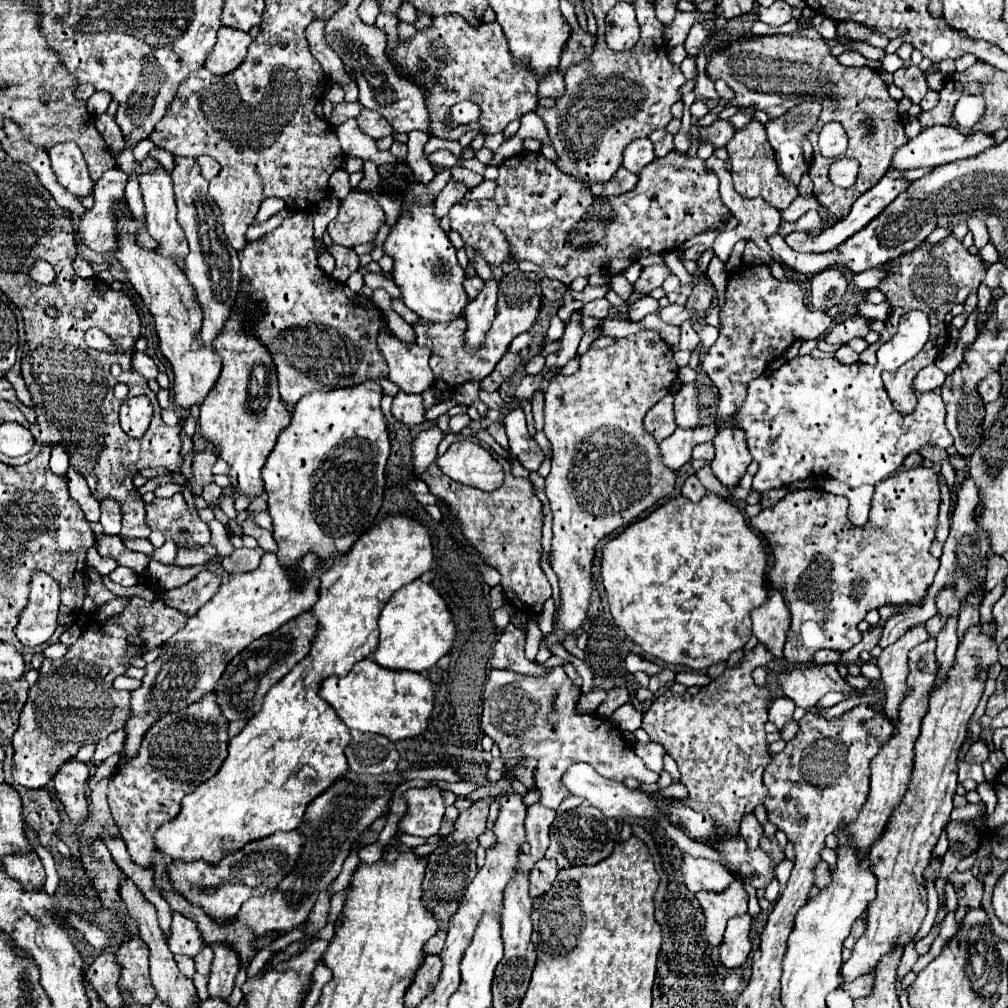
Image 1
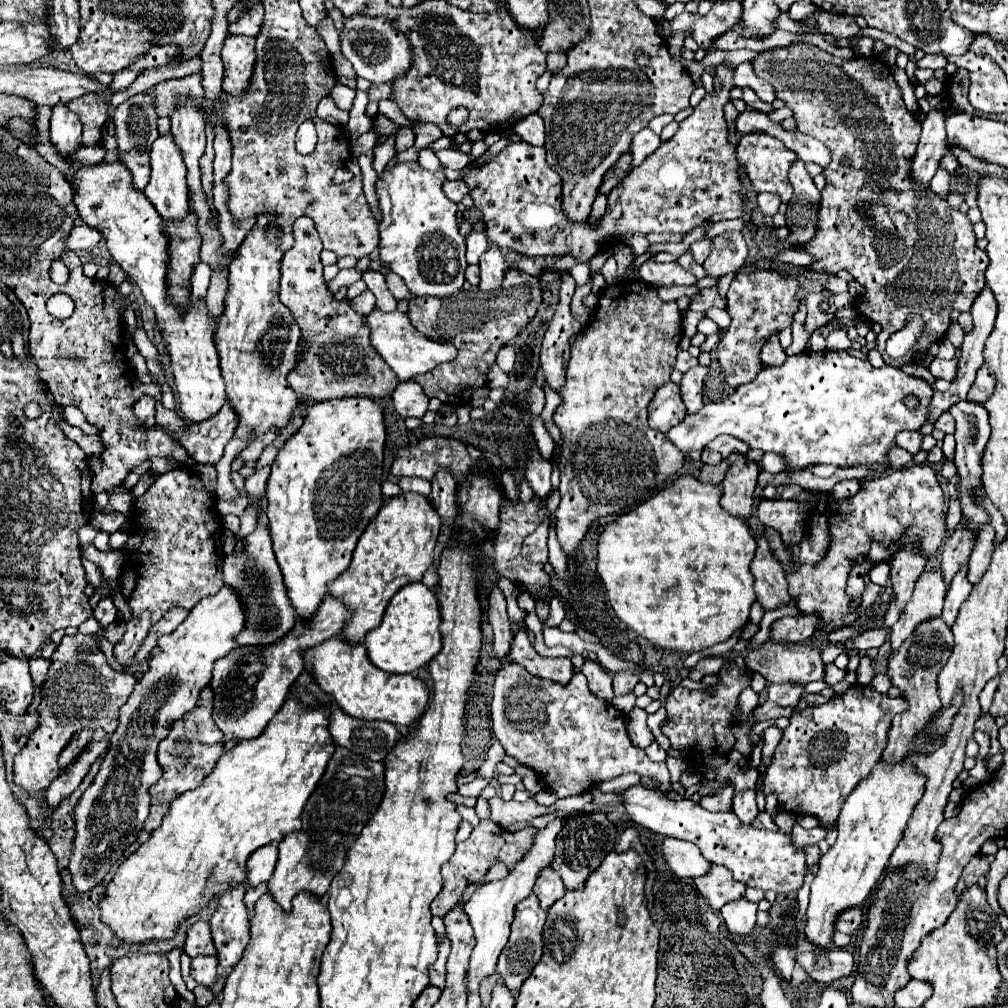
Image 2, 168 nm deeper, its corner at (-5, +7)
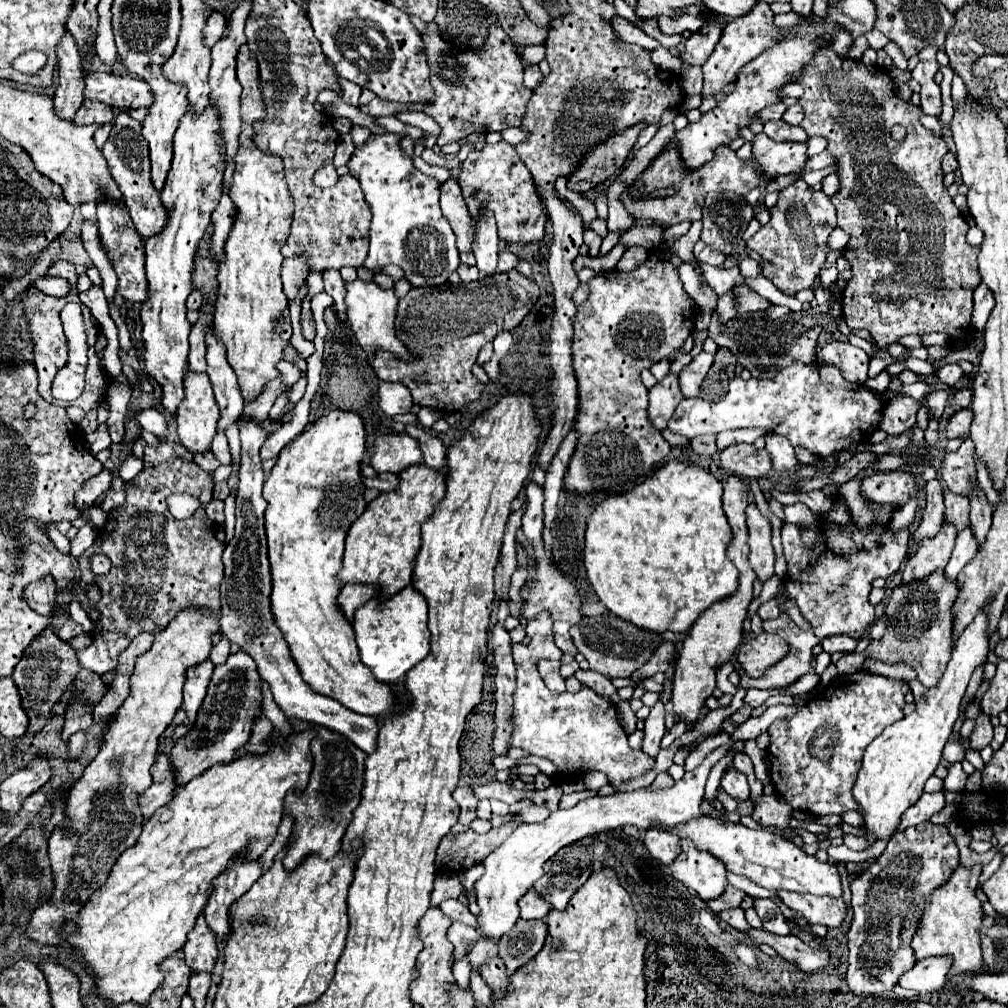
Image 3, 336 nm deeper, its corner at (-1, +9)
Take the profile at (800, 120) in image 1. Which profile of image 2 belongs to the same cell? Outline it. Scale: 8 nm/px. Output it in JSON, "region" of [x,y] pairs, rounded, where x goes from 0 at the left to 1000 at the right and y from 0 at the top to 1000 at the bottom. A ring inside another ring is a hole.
{"region":[[[789,159],[789,163],[785,165],[783,179],[789,188],[779,212],[785,232],[779,238],[767,238],[771,246],[789,246],[791,242],[801,242],[807,236],[807,230],[811,230],[811,206],[814,192],[809,187],[807,177],[801,173],[795,159]]]}

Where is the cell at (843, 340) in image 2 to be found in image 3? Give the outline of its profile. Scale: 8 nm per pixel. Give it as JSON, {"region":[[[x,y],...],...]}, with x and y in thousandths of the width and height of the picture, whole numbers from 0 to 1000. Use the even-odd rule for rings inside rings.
{"region":[[[824,337],[824,339],[820,339],[820,341],[813,347],[811,355],[834,363],[838,375],[842,375],[844,379],[854,379],[854,381],[858,381],[858,377],[860,377],[862,353],[860,353],[858,347],[854,347],[854,345],[850,345],[850,343],[844,343],[842,339]]]}

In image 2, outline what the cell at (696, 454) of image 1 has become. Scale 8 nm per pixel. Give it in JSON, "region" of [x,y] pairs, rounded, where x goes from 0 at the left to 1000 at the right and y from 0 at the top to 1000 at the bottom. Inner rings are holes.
{"region":[[[713,433],[709,435],[707,438],[701,440],[701,446],[707,446],[707,448],[713,448],[715,452],[723,452],[727,448],[735,448],[735,450],[741,450],[745,444],[741,440],[737,440],[735,437],[727,435],[727,433]]]}

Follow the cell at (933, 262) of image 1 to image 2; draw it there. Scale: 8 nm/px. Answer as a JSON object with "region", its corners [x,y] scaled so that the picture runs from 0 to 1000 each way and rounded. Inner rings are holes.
{"region":[[[789,44],[757,52],[747,62],[747,67],[753,77],[761,79],[769,87],[771,97],[779,99],[781,105],[787,107],[791,129],[811,137],[824,149],[824,163],[816,169],[820,185],[814,188],[813,228],[811,234],[793,248],[811,256],[807,262],[811,270],[840,268],[858,286],[858,290],[848,298],[852,302],[846,302],[846,306],[850,312],[876,323],[876,329],[870,333],[870,347],[878,361],[906,359],[906,355],[916,351],[922,341],[932,339],[938,333],[943,321],[943,308],[953,310],[953,306],[963,306],[969,292],[977,286],[977,266],[981,262],[977,250],[967,244],[965,222],[959,212],[951,206],[943,206],[922,185],[910,183],[906,175],[902,175],[902,163],[914,135],[914,121],[910,121],[910,117],[898,107],[894,89],[882,67],[866,56],[860,60],[836,60],[809,46]],[[836,157],[842,157],[842,165],[834,163]],[[902,312],[912,312],[916,315],[916,331],[904,345],[902,353],[886,357],[878,349],[878,339],[886,329],[898,325]]]}

